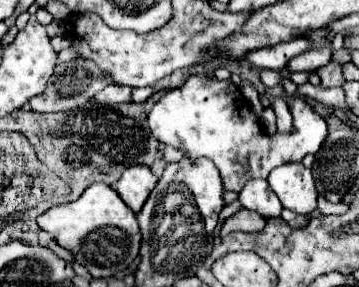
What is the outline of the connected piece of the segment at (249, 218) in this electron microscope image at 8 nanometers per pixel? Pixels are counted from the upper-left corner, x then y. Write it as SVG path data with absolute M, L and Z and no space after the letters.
M241 208L237 214L233 214L231 218L225 220L223 228L221 228L221 236L227 236L235 230L245 230L245 232L259 232L265 224L265 218L259 216L257 212L253 210L247 210L247 208Z

